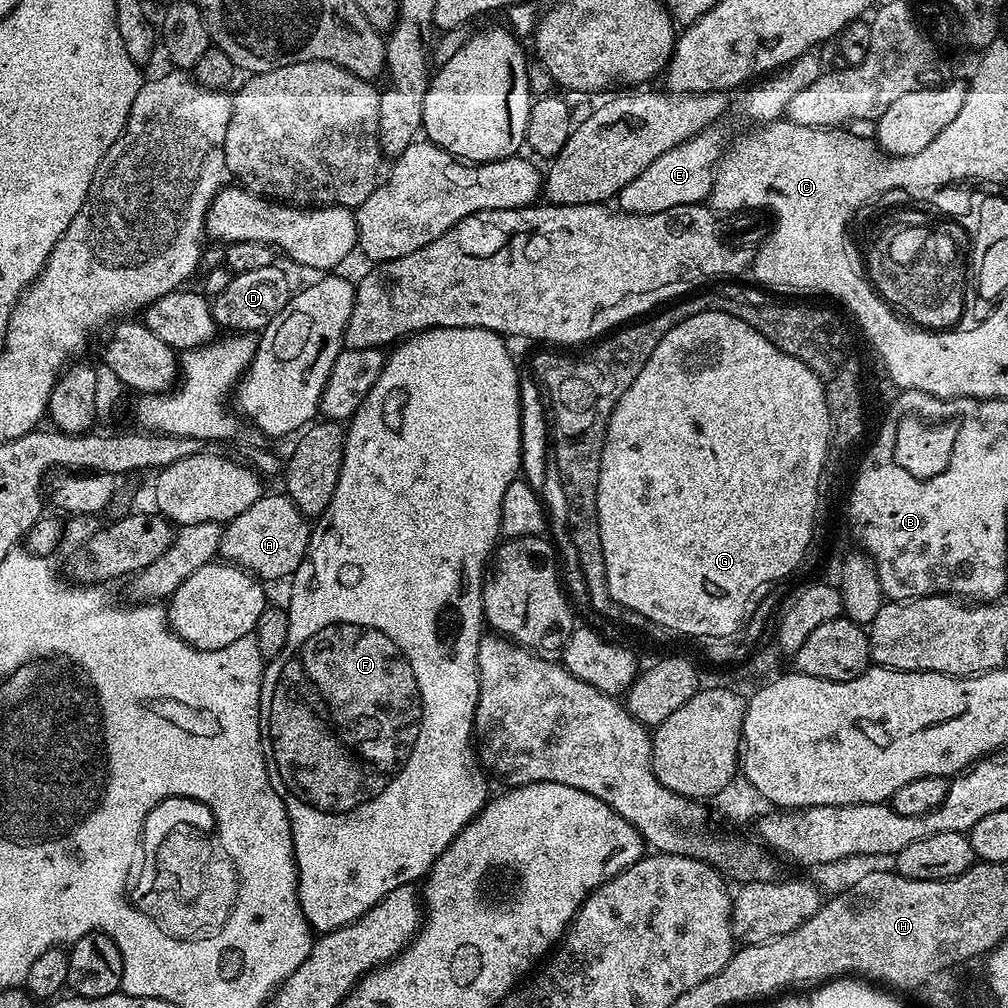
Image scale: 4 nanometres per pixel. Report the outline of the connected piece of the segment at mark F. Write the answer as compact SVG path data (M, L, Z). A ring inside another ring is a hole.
M428 328L424 332L418 332L414 336L399 341L387 353L382 374L378 374L378 382L374 382L374 386L364 395L364 401L360 403L358 410L352 415L352 419L347 421L342 466L338 474L338 486L334 486L334 498L330 498L330 506L326 506L326 510L311 525L306 554L302 558L298 570L292 573L290 577L292 597L286 601L288 617L290 618L290 638L286 638L286 646L273 660L267 661L264 669L262 690L260 691L260 746L264 750L268 777L278 794L278 798L282 798L286 819L290 822L292 845L296 855L296 897L300 900L300 909L306 918L309 929L316 934L333 932L336 928L353 924L359 916L366 915L379 900L387 898L398 886L403 884L415 885L421 878L427 877L428 871L432 869L433 862L451 846L452 839L482 811L490 799L490 793L488 793L489 777L474 751L473 744L476 707L480 693L480 671L476 659L478 658L478 646L486 632L484 618L486 565L501 539L500 511L502 510L502 498L506 494L506 486L510 486L510 482L518 479L522 472L520 466L520 372L504 344L507 344L505 337L498 332L491 332L485 328Z

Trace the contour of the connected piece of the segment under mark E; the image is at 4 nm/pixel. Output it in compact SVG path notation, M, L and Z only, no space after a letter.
M713 126L699 132L694 138L666 150L662 158L654 158L634 182L620 191L618 206L620 212L631 212L637 216L668 212L679 204L702 204L712 192L712 177L726 151L724 132L720 126Z

